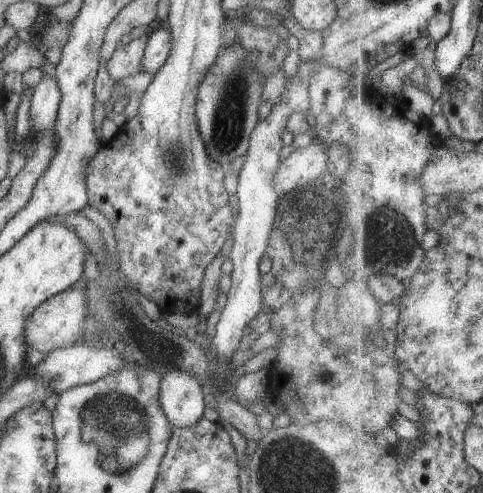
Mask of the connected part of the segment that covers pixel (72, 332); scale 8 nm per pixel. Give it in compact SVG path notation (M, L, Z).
M85 287L80 289L67 288L53 297L39 304L23 324L23 338L29 349L35 349L43 354L73 346L77 343L77 336L83 334L83 322L87 320L87 300L85 300Z

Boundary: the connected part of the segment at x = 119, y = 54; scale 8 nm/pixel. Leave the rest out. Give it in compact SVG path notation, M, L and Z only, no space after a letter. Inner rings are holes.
M143 34L122 46L118 44L107 60L106 68L109 78L114 82L135 75L141 68L148 34Z

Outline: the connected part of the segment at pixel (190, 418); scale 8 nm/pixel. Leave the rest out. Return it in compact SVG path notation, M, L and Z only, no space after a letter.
M171 370L171 372L160 376L159 405L172 428L189 428L197 420L203 418L203 409L205 408L203 396L201 385L195 380L195 376L191 376L189 372Z

